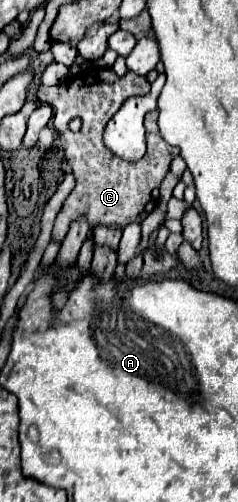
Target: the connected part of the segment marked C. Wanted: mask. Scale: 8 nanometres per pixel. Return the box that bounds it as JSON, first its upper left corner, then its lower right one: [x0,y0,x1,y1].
[38,67,180,243]

